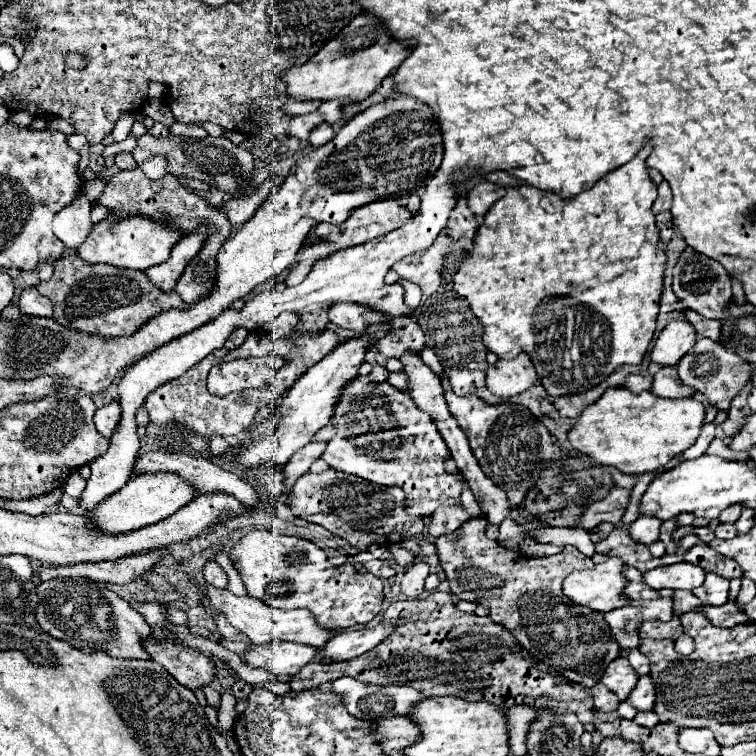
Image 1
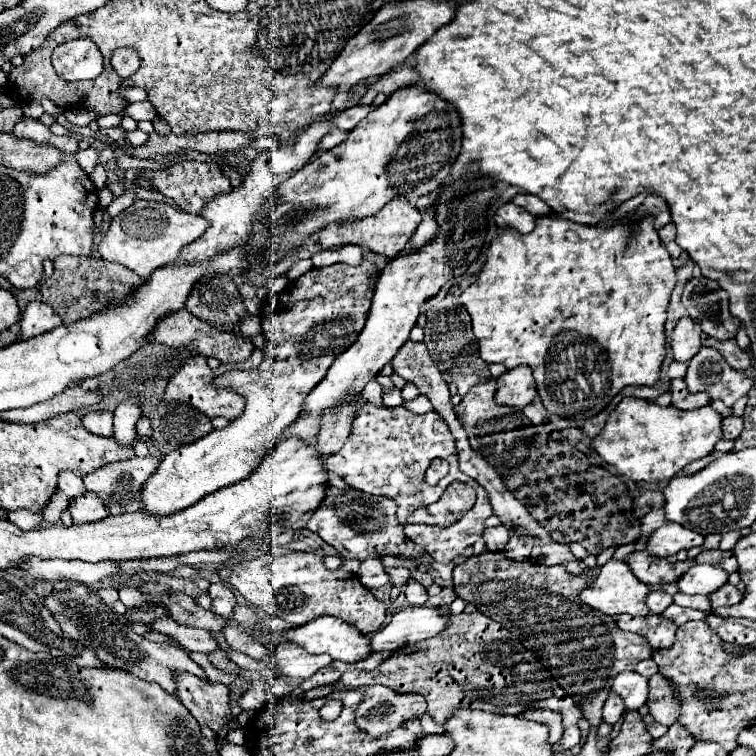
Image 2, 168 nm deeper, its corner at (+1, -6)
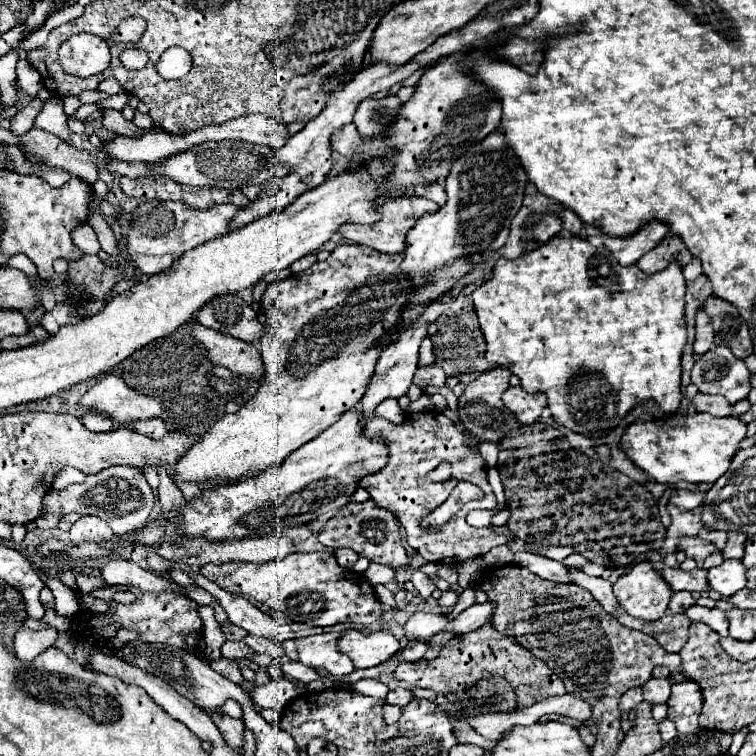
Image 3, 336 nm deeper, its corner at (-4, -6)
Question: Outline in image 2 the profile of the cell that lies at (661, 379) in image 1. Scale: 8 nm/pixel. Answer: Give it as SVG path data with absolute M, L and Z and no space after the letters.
M683 379L671 381L671 395L677 409L699 409L703 405L711 405L711 397L707 393L689 393Z

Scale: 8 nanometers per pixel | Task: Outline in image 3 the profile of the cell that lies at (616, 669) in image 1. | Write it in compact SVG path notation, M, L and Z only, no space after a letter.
M648 679L646 683L640 685L642 687L642 695L644 701L648 701L650 705L656 703L666 703L668 695L670 695L670 687L668 687L668 679Z

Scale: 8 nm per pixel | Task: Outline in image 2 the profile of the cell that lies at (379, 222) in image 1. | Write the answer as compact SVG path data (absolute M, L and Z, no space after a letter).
M393 199L391 203L387 203L379 213L371 215L371 217L363 217L363 219L355 219L353 223L335 223L335 225L329 225L327 227L327 241L325 241L325 247L331 249L331 247L337 247L337 245L347 245L347 243L353 243L353 245L361 245L361 247L371 247L373 253L379 253L379 255L385 255L385 257L395 257L399 255L405 245L409 243L411 235L417 231L421 223L421 211L407 199Z

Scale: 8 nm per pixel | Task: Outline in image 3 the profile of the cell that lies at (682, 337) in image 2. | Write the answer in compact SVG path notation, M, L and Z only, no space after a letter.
M700 309L696 313L696 339L694 339L694 353L696 355L704 355L708 349L712 349L714 345L714 331L712 331L712 323L708 323L708 317L704 315L704 311Z

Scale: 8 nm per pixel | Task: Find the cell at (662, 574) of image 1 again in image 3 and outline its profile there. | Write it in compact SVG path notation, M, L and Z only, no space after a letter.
M726 559L722 565L708 569L708 585L710 585L710 589L718 591L720 595L730 597L736 591L744 589L744 585L746 585L744 573L746 573L746 569L744 569L742 561Z

